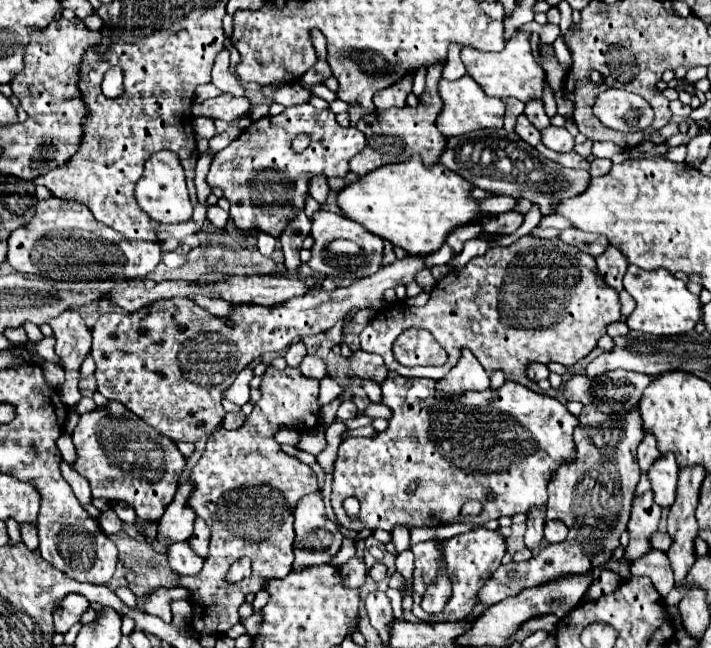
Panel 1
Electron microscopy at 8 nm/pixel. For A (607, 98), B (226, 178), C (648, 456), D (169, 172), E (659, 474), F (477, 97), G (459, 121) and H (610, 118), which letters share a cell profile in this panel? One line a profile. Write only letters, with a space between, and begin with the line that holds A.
A H
B
C
D
E
F G

